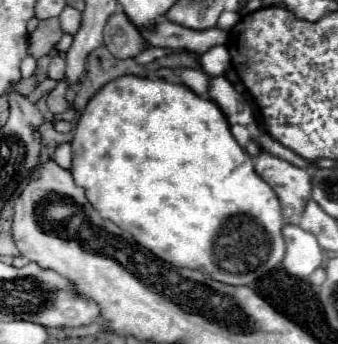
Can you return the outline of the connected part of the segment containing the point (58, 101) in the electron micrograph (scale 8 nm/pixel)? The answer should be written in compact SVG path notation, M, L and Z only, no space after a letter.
M61 80L57 84L57 88L47 96L47 106L49 106L49 110L53 114L61 114L61 112L65 112L65 110L71 108L71 102L67 102L65 92L67 92L67 84L65 84L65 80Z

